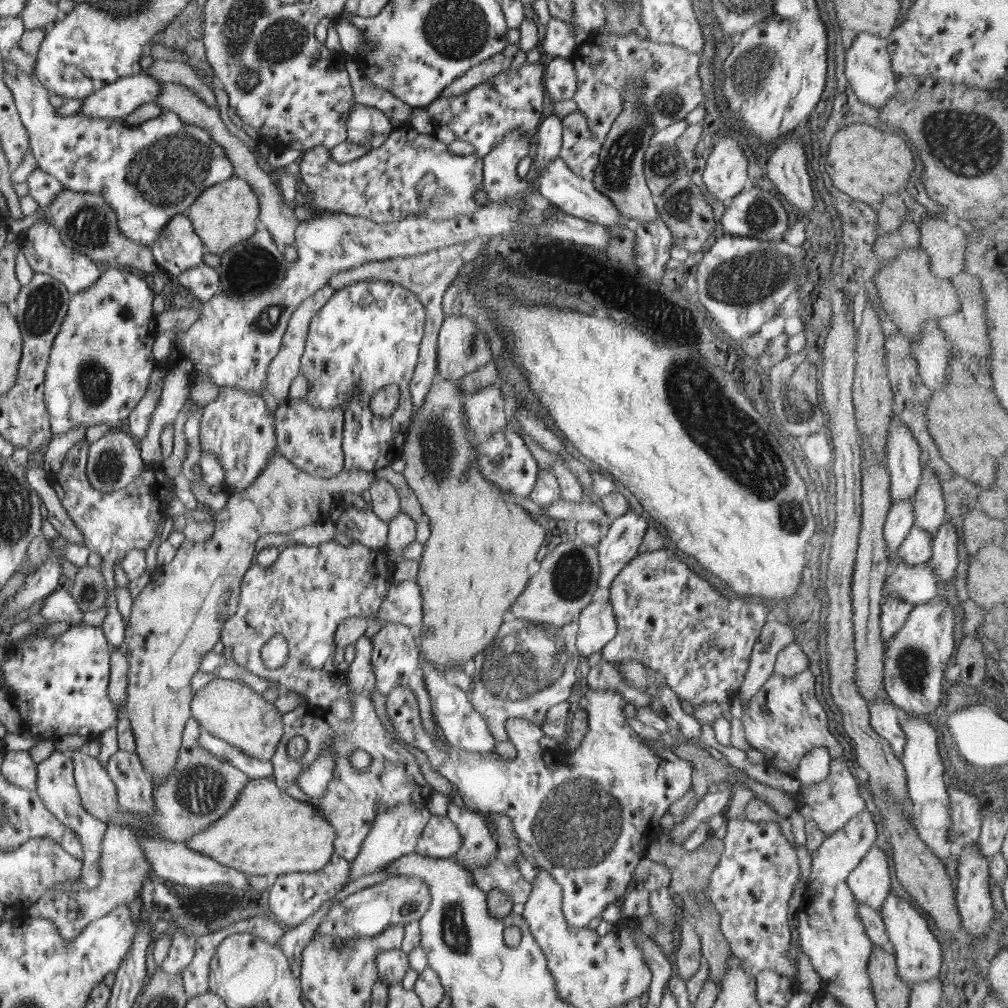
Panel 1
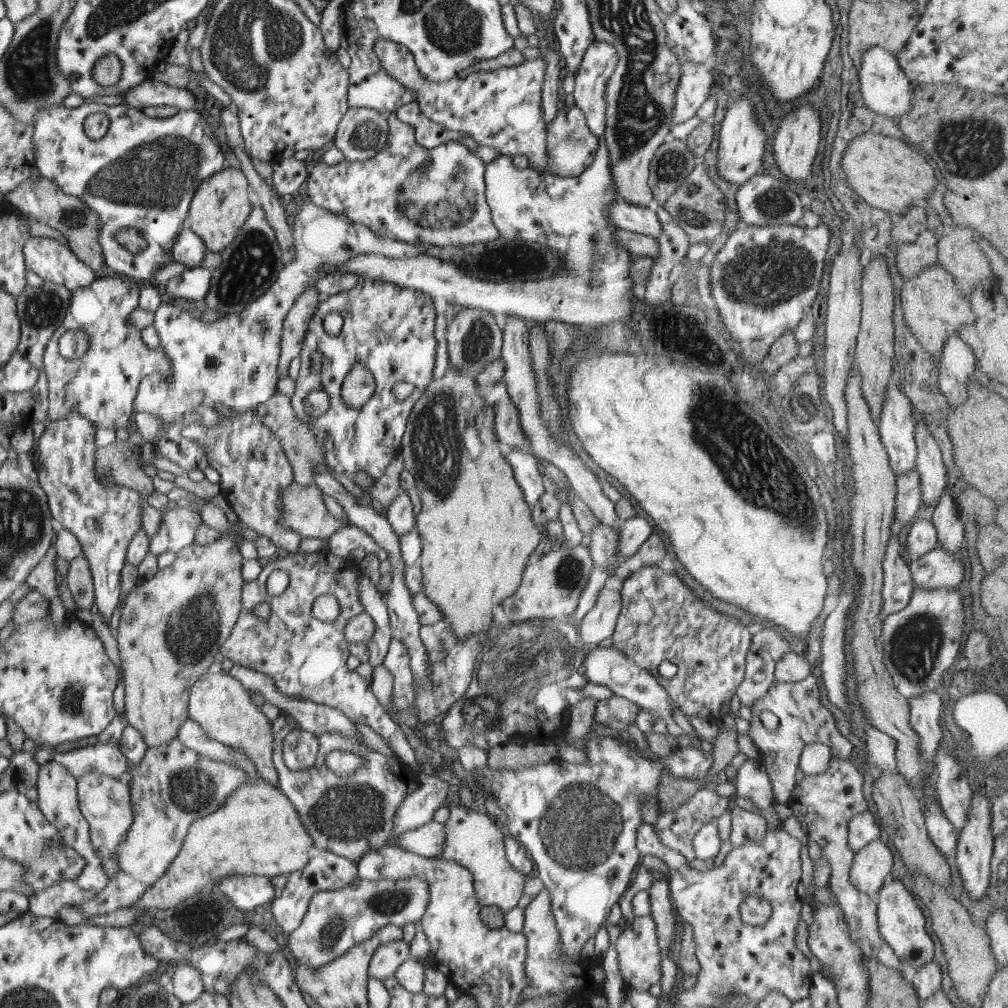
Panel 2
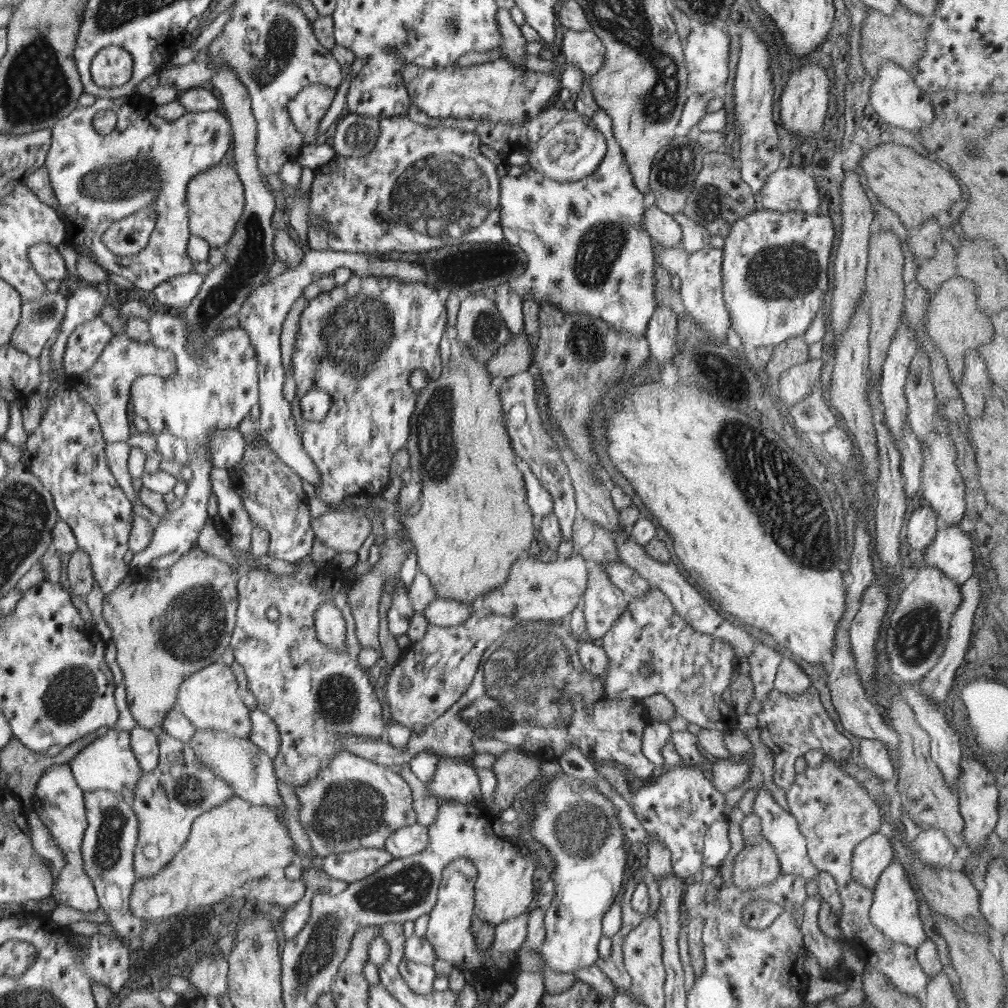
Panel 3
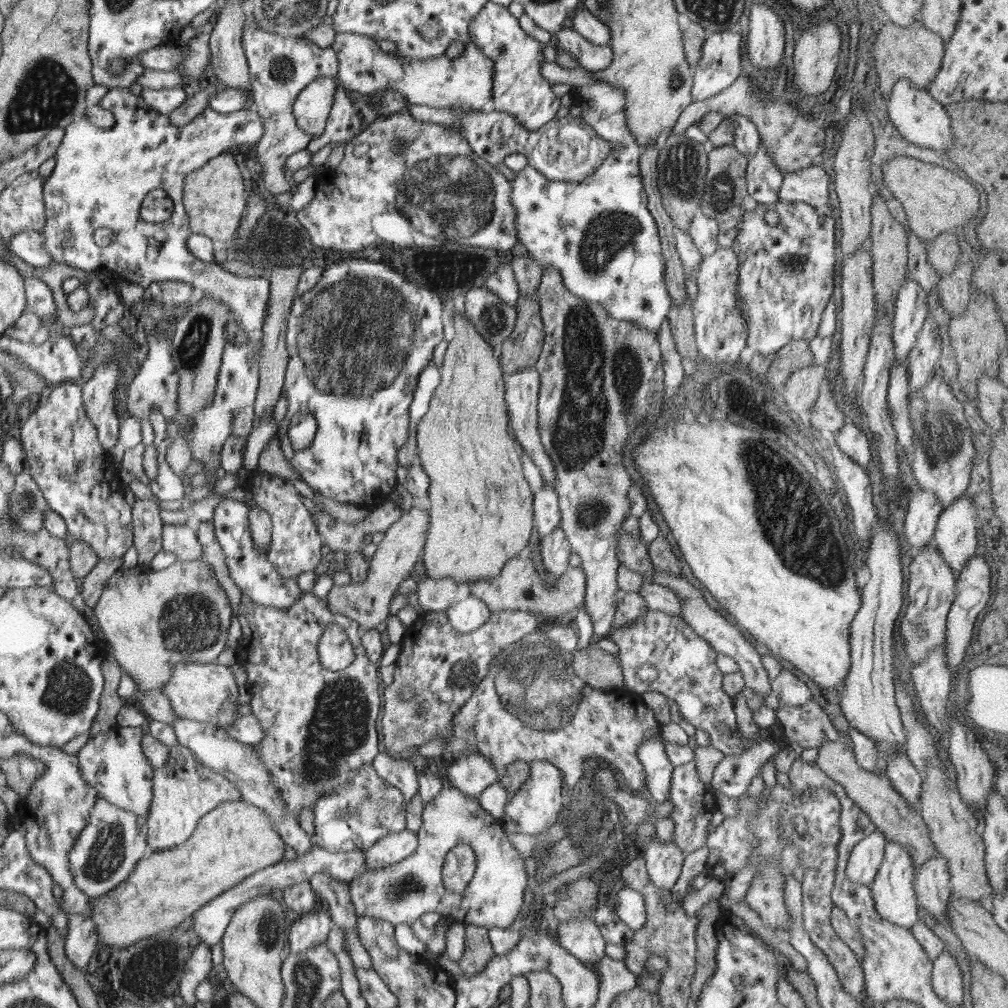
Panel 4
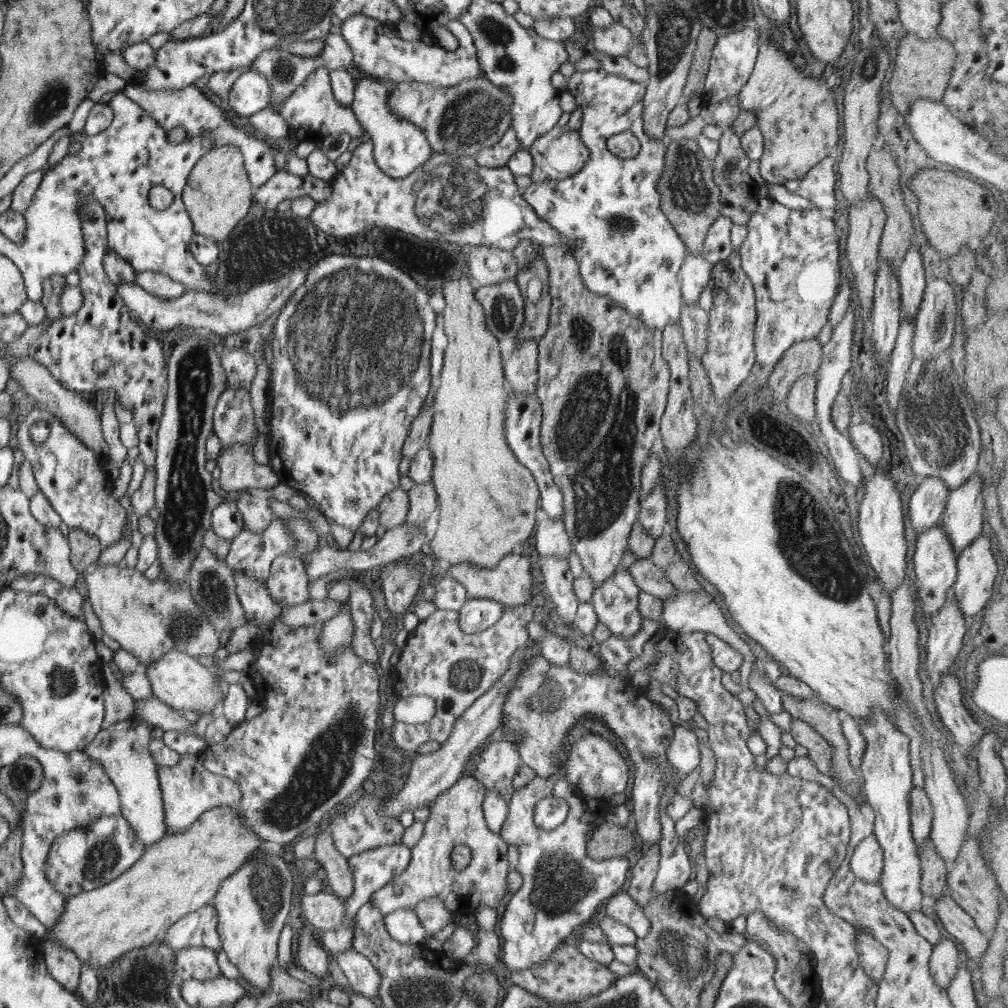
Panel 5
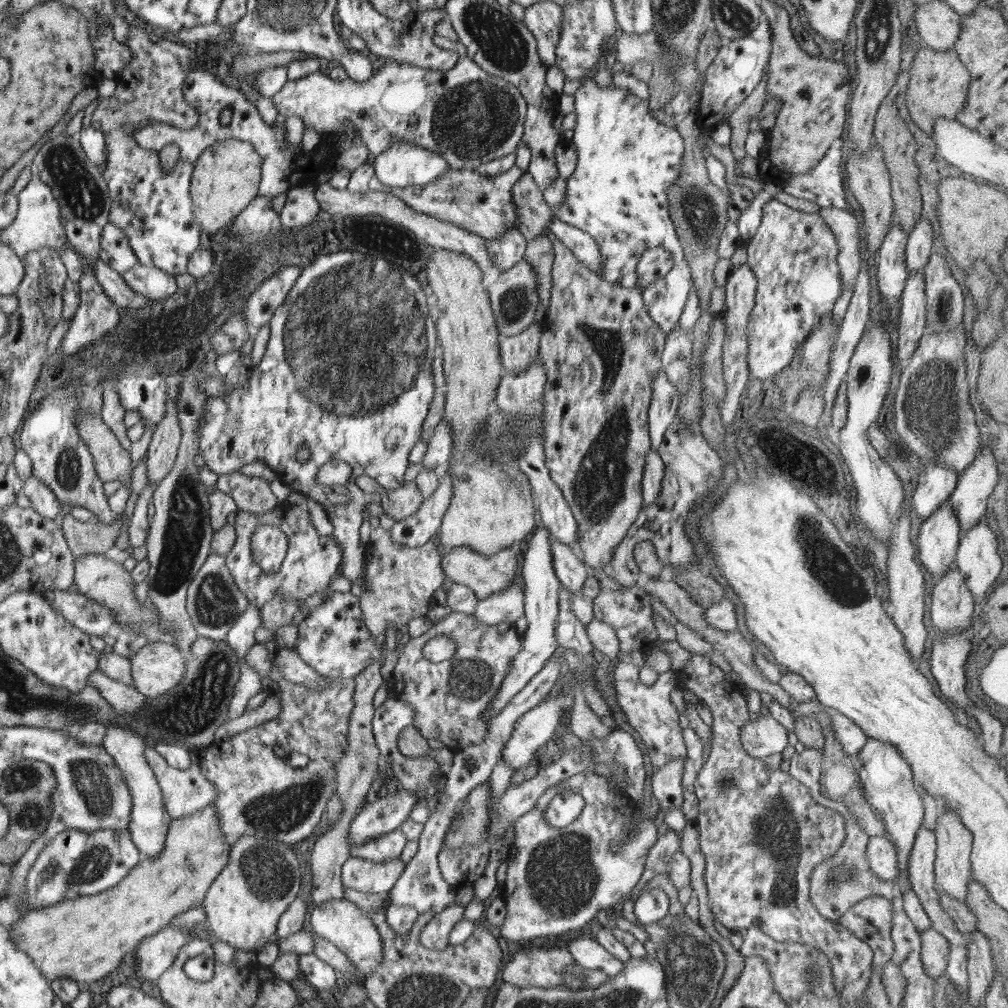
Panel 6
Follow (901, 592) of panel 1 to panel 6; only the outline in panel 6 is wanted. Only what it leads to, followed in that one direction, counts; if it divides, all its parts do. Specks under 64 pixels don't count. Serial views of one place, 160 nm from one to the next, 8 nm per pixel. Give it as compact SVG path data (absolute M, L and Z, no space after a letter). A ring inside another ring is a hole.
M981 446L974 460L959 475L956 488L948 498L955 510L962 533L970 530L988 510L988 496L998 484L998 464L992 451Z

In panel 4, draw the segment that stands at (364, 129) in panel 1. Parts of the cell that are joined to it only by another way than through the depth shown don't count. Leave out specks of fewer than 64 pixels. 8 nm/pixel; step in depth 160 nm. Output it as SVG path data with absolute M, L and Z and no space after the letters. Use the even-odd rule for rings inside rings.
M337 76L335 84L338 85L338 90L333 96L333 107L331 108L325 131L320 136L312 138L307 146L311 157L327 144L335 145L342 142L350 142L361 133L362 119L358 117L358 111L356 111L351 101L345 99L344 90L340 86L341 82Z

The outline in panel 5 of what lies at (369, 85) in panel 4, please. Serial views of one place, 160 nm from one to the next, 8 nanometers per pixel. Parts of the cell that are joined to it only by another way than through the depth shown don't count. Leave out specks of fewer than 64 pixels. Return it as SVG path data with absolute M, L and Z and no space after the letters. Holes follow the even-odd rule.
M360 13L350 15L343 20L340 33L353 50L353 64L349 70L393 83L418 81L434 83L439 87L453 87L464 79L479 77L484 72L479 66L470 32L460 20L450 20L446 26L458 39L455 51L447 51L442 46L430 47L422 40L403 40L394 34L397 30L390 22L379 21Z

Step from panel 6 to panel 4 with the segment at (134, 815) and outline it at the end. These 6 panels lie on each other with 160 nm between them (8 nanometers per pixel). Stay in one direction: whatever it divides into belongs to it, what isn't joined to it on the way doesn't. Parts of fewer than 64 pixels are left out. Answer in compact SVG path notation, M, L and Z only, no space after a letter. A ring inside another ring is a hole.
M114 726L106 734L98 734L88 741L77 753L81 775L104 797L108 803L116 805L138 817L148 817L153 794L153 766L140 748L142 728Z

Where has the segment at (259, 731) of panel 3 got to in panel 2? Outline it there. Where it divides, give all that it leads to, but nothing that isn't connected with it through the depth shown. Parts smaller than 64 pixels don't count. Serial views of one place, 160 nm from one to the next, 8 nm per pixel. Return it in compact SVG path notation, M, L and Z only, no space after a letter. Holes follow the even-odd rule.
M283 712L271 724L274 734L272 763L278 773L279 789L300 815L301 823L312 837L317 851L328 851L357 861L364 853L384 847L393 831L394 814L413 788L416 772L412 772L398 756L386 756L370 747L364 748L365 744L362 744L362 756L370 760L365 766L368 770L347 776L335 773L326 766L326 757L335 749L342 751L342 748L348 748L348 741L352 739L344 739L334 731L318 737L320 747L314 766L298 771L290 770L282 757L283 742L300 725L290 714Z

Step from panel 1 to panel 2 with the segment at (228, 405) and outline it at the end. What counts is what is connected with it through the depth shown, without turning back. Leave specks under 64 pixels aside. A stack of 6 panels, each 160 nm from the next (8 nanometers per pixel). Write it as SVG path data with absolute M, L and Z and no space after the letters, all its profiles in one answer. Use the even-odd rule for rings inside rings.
M258 410L248 412L235 412L229 416L220 415L221 420L214 428L204 424L189 421L184 428L184 435L198 441L207 452L209 467L214 468L221 476L221 494L234 509L236 516L248 528L256 530L261 535L267 536L277 546L279 554L294 553L299 550L301 536L294 530L285 527L281 520L281 490L285 490L295 482L294 470L288 462L283 446L278 444L276 436L259 419Z

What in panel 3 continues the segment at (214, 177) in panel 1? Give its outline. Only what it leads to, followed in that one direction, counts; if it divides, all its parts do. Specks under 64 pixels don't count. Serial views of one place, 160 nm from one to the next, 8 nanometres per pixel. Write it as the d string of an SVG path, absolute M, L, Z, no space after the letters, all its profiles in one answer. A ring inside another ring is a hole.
M128 95L115 99L98 98L91 106L81 106L50 128L51 147L44 164L50 174L51 186L60 202L60 208L67 214L63 220L66 228L65 242L73 249L76 248L74 245L80 245L80 248L84 246L86 253L96 257L98 267L124 276L143 293L154 290L172 277L193 272L194 263L187 252L191 238L186 206L188 182L199 172L206 172L220 164L226 150L230 148L233 135L229 118L219 111L187 112L178 120L172 121L157 115L155 105L148 98ZM108 109L115 111L117 123L110 134L103 135L94 127L94 116L99 111ZM152 208L156 212L156 227L142 256L114 255L102 243L102 234L114 222L119 222L138 210Z

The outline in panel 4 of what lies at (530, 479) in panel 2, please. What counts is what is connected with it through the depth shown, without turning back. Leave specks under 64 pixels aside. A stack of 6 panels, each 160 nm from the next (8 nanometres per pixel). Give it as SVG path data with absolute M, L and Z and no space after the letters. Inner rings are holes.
M544 485L533 495L533 511L536 532L543 539L552 534L561 524L561 510L557 493L553 488Z

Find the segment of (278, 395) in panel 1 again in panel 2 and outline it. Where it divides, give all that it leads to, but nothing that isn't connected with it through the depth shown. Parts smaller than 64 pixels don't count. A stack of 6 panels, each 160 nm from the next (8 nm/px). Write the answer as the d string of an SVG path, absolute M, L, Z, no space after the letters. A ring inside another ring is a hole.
M316 286L305 290L290 307L283 324L281 353L279 356L278 375L280 379L288 377L288 368L294 358L301 353L303 340L308 326L318 306L319 294Z

